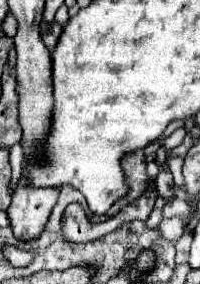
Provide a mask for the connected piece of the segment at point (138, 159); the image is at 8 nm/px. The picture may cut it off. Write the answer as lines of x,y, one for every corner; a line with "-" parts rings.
136,150
124,158
124,176
128,180
128,194
116,202
116,212
146,190
146,180
150,180
150,178
146,176
146,170
144,170
144,152
142,150

